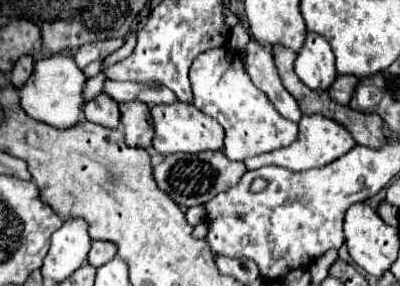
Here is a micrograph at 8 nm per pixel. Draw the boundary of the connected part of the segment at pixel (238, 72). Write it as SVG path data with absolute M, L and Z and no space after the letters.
M215 48L199 54L193 61L190 80L193 92L192 104L215 118L225 130L225 156L229 160L245 160L263 152L271 152L289 146L297 138L297 124L277 116L273 104L263 90L259 90L249 74L239 52L229 48Z

